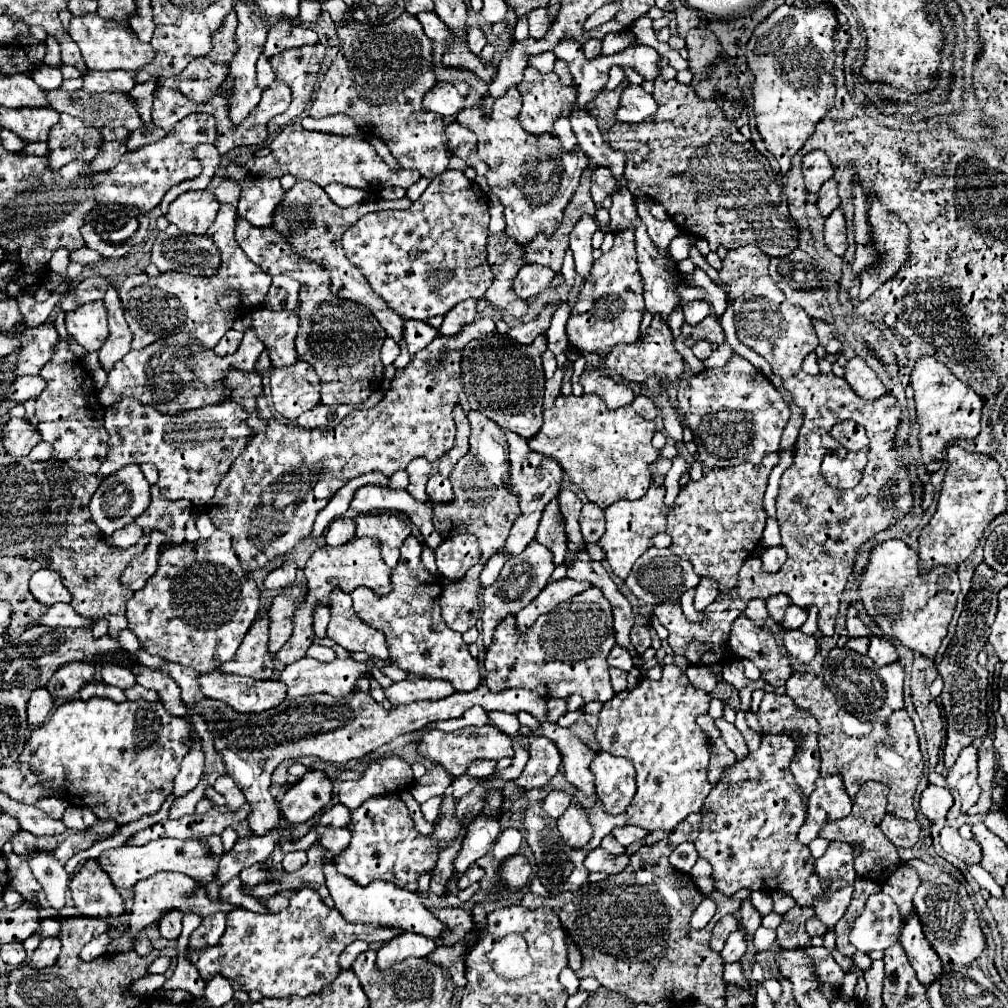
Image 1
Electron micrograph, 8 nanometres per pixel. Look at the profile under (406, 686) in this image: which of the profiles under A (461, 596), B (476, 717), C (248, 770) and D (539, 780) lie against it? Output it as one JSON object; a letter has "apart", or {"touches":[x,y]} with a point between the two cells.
{"A":"apart","B":"apart","C":{"touches":[424,699]},"D":"apart"}

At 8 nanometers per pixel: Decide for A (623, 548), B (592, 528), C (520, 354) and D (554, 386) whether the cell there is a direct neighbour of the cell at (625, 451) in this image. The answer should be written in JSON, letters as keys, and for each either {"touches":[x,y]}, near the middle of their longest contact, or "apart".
{"A":{"touches":[629,499]},"B":{"touches":[597,504]},"C":{"touches":[539,428]},"D":{"touches":[553,402]}}

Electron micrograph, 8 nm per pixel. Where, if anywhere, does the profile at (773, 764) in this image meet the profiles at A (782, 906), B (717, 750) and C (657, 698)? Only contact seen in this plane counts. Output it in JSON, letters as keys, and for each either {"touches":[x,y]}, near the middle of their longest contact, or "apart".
{"A":{"touches":[786,894]},"B":{"touches":[721,772]},"C":{"touches":[705,798]}}

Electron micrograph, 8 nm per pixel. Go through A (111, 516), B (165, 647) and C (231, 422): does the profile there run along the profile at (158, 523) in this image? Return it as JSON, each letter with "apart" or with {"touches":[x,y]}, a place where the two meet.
{"A":{"touches":[146,507]},"B":{"touches":[175,544]},"C":{"touches":[176,499]}}

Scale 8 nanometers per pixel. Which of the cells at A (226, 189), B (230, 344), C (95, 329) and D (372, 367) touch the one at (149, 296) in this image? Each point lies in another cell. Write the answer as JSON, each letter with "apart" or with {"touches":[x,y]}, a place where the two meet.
{"A":{"touches":[228,203]},"B":{"touches":[221,338]},"C":"apart","D":{"touches":[245,252]}}

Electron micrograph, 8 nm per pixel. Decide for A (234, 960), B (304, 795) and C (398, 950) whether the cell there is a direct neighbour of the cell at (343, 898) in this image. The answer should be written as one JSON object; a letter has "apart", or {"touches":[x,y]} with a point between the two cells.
{"A":{"touches":[362,924]},"B":"apart","C":{"touches":[419,934]}}

